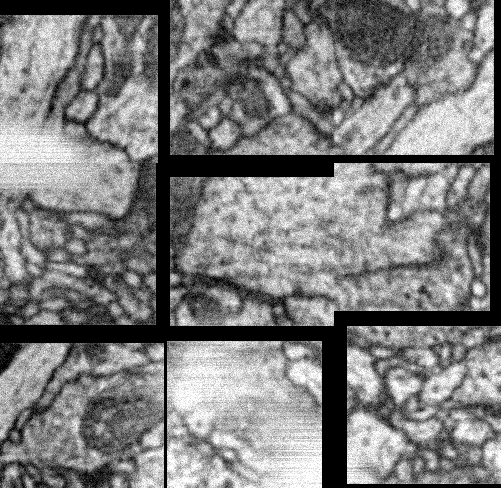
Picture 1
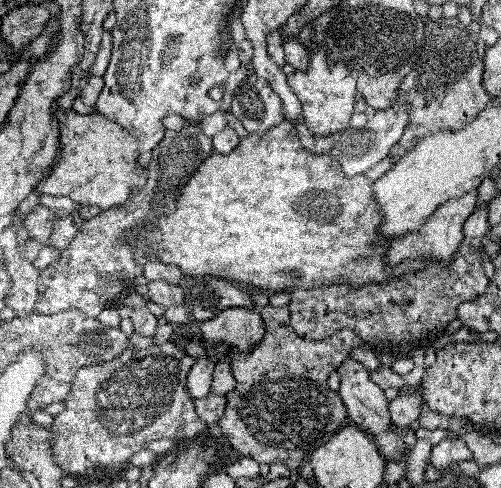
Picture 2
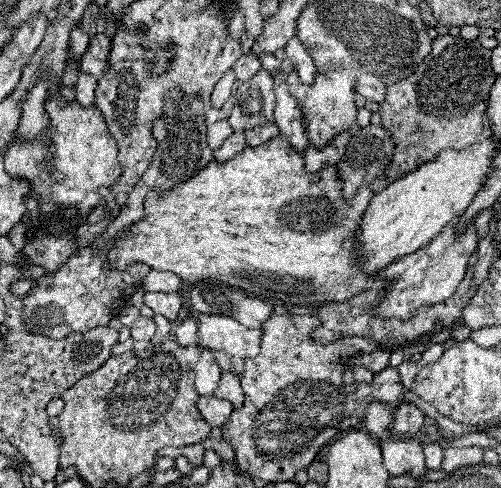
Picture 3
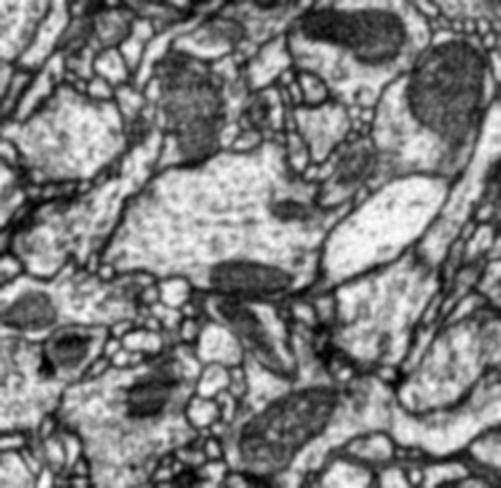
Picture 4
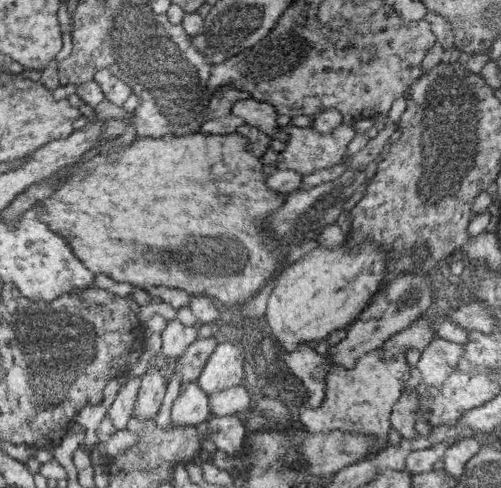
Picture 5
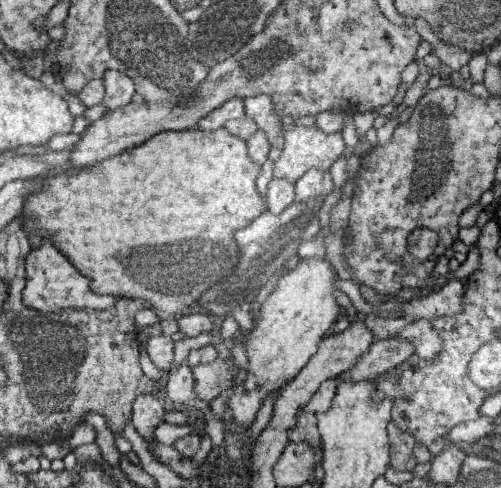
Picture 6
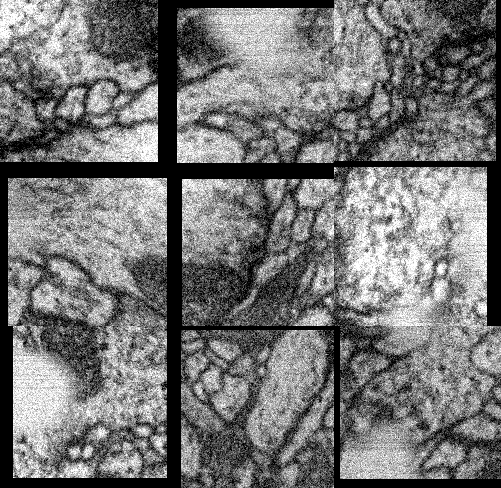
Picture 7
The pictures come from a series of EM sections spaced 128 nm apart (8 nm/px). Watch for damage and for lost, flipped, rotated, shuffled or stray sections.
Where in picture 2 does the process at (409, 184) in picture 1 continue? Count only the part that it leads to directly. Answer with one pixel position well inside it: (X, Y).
(439, 239)

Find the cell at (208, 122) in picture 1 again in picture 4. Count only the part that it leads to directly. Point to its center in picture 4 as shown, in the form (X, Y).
(231, 131)

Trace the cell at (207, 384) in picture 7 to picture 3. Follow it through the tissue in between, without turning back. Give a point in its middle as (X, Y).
(217, 412)

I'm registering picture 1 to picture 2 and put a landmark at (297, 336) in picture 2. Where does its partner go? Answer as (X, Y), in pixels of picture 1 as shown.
(286, 352)

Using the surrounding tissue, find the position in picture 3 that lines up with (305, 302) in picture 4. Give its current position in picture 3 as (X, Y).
(317, 308)

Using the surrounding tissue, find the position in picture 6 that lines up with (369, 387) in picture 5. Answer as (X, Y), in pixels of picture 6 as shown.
(369, 382)

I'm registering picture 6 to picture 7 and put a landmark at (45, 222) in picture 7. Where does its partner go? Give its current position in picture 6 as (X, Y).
(36, 219)

